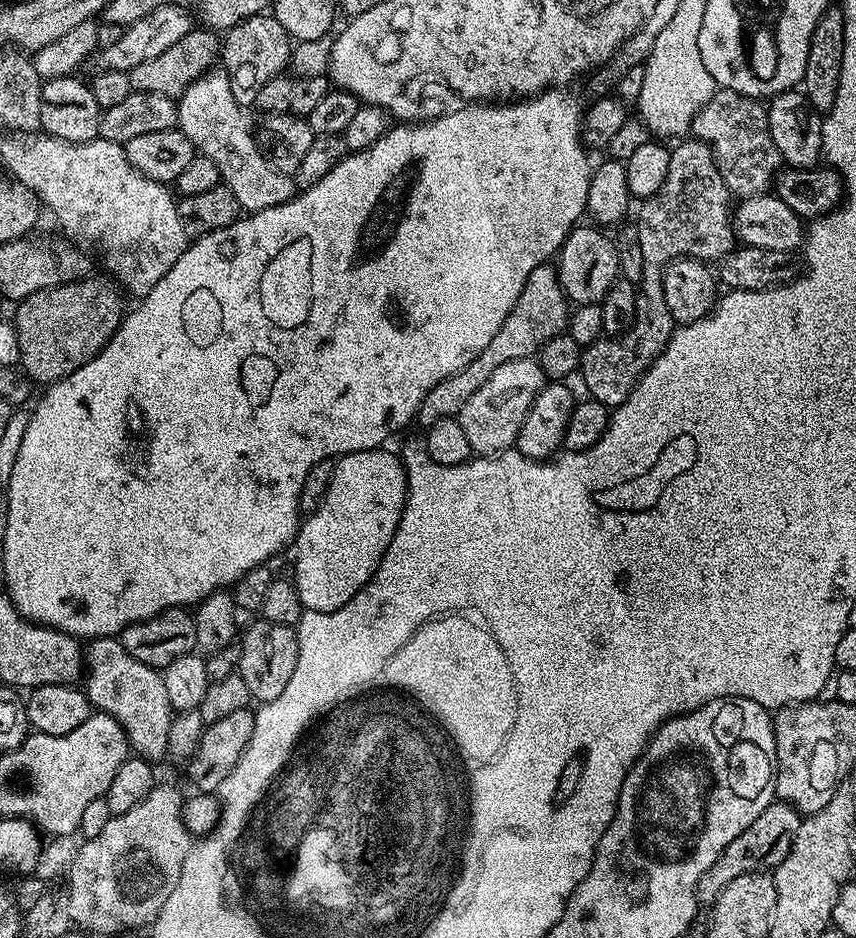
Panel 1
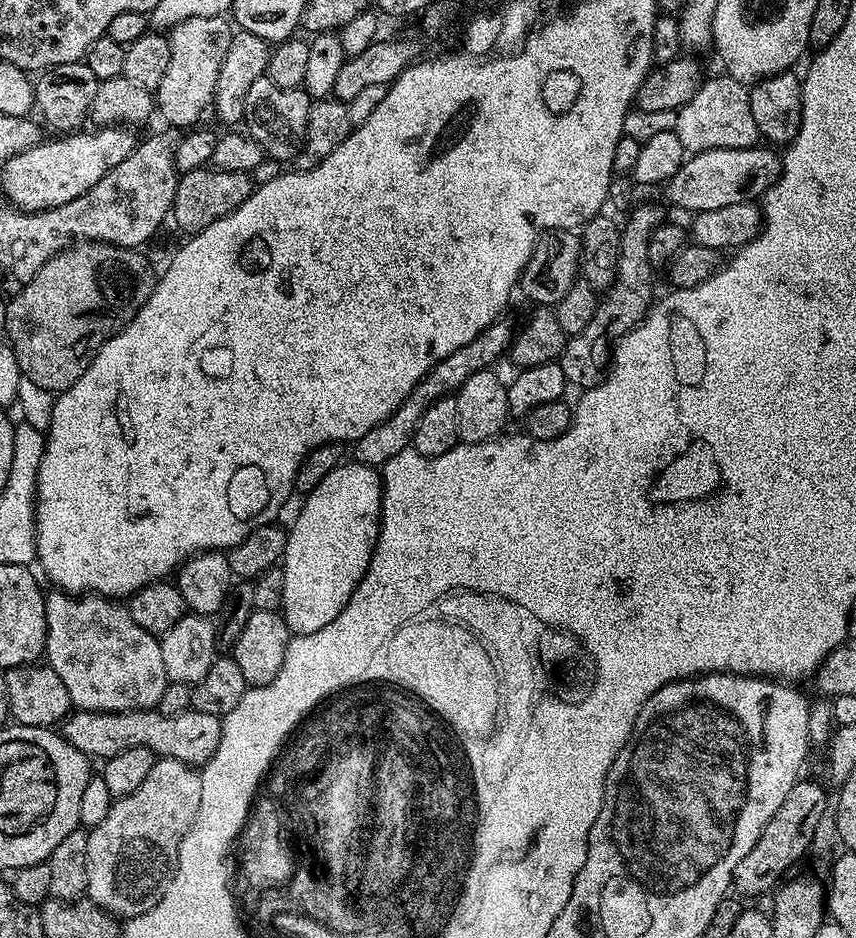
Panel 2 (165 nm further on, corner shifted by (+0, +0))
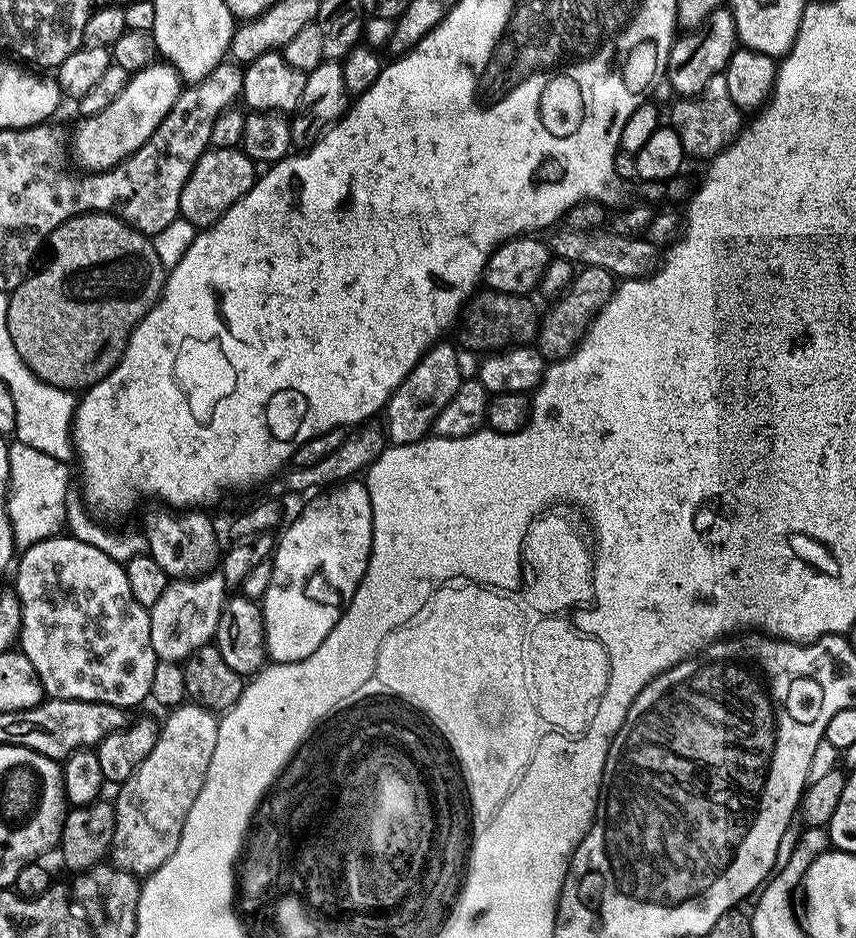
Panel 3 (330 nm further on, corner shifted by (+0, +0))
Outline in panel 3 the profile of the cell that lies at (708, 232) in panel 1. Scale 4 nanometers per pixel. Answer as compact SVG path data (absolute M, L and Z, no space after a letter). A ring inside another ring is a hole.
M581 267L568 289L551 306L552 309L543 313L540 321L540 331L534 341L545 361L555 362L565 360L572 355L572 351L580 345L581 340L588 333L592 319L602 311L606 302L610 302L614 291L614 277L601 268Z

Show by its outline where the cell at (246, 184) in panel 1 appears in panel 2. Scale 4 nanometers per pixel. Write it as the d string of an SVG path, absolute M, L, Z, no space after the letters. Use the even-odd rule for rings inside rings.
M224 16L214 18L186 18L186 22L174 25L167 33L170 46L170 66L162 74L162 82L154 89L154 108L173 129L191 129L204 115L209 115L216 99L218 70L222 70L222 58L230 50L234 28Z

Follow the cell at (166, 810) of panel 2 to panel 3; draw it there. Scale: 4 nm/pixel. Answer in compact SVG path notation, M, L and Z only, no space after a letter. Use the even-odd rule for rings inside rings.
M185 702L173 708L160 724L158 742L154 742L154 750L146 754L142 766L130 774L124 783L119 785L120 792L114 799L116 821L114 822L114 838L110 849L110 860L117 868L129 872L137 878L147 878L174 854L178 842L182 838L182 826L186 822L186 814L190 814L190 806L194 806L194 798L198 798L198 790L202 790L202 782L206 778L206 770L210 766L210 758L214 758L214 742L218 742L218 720L206 708L195 702Z

